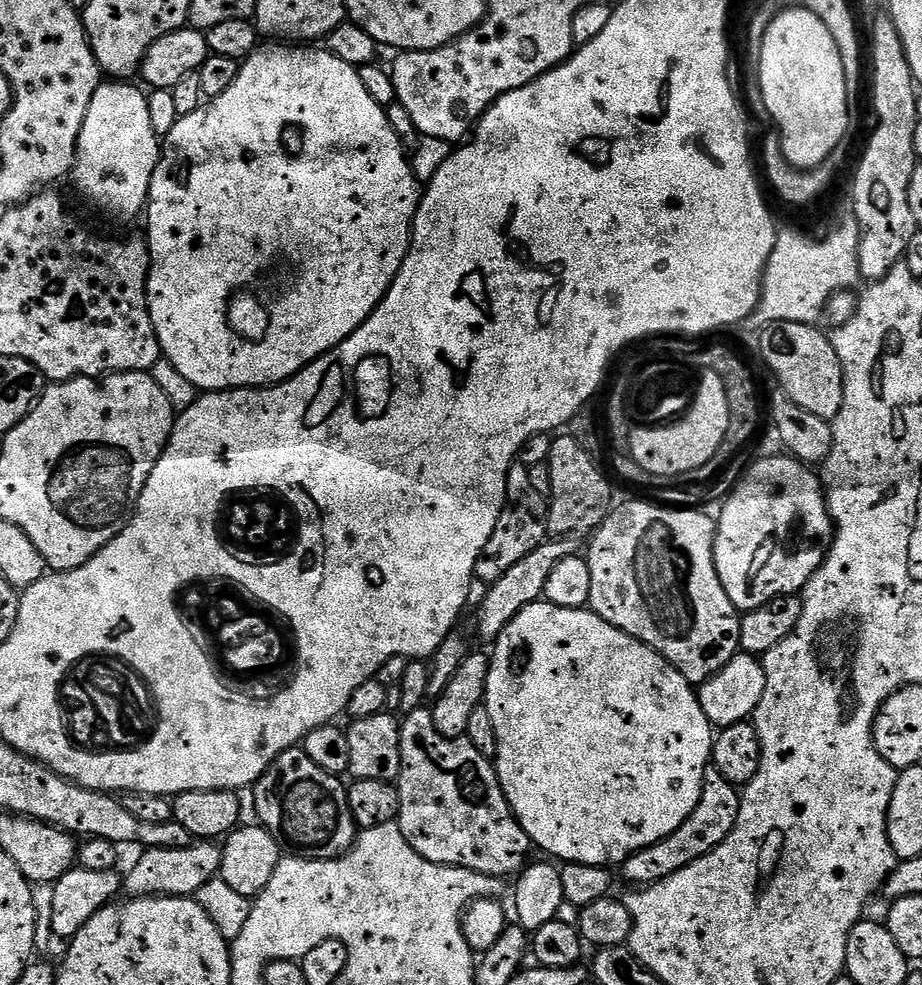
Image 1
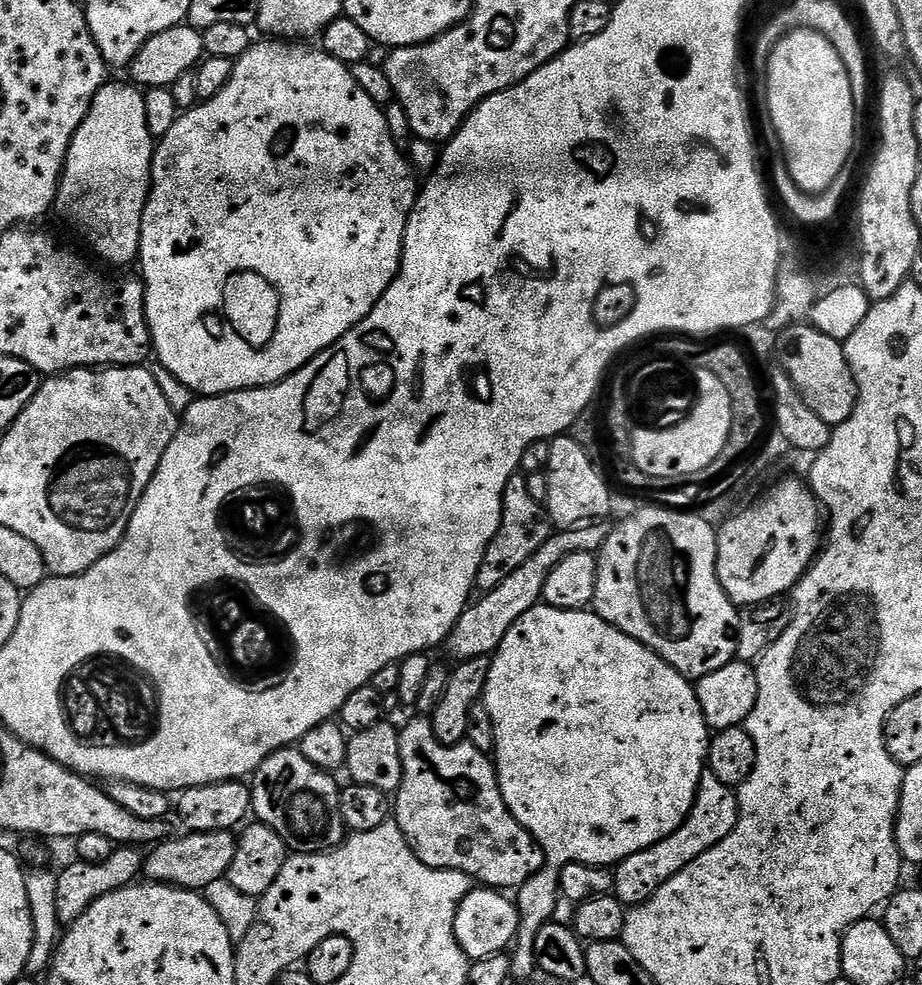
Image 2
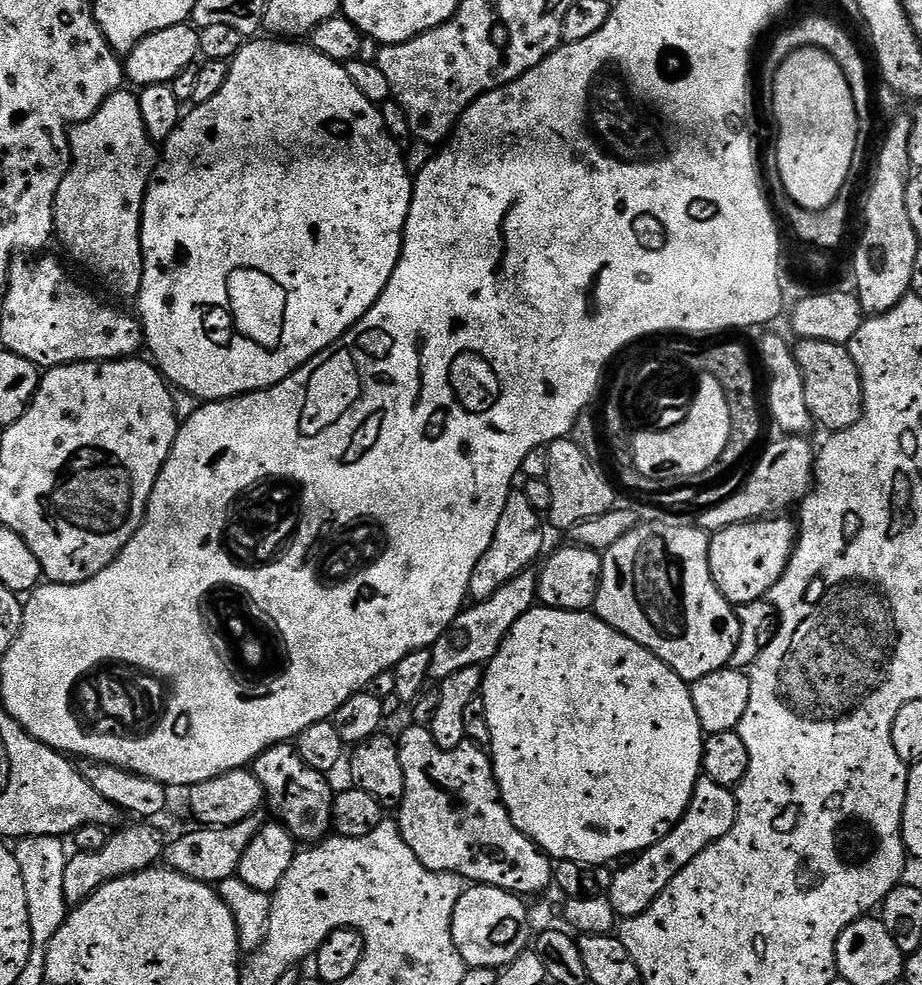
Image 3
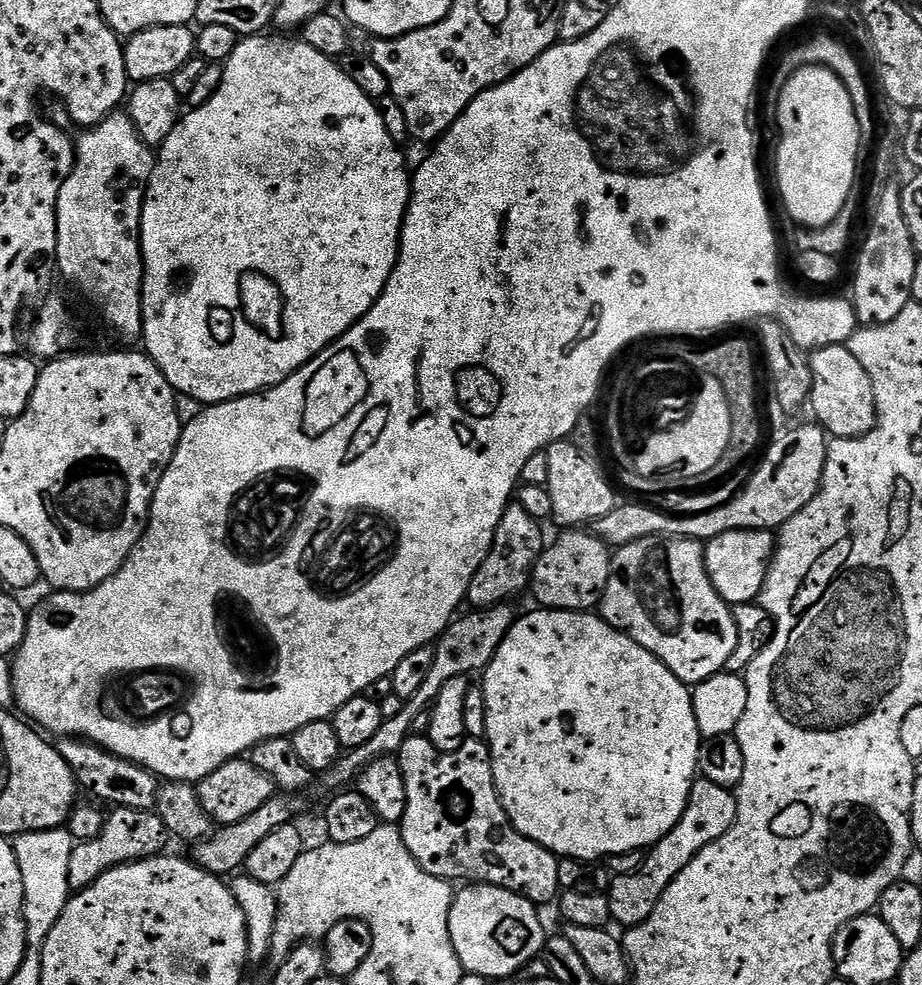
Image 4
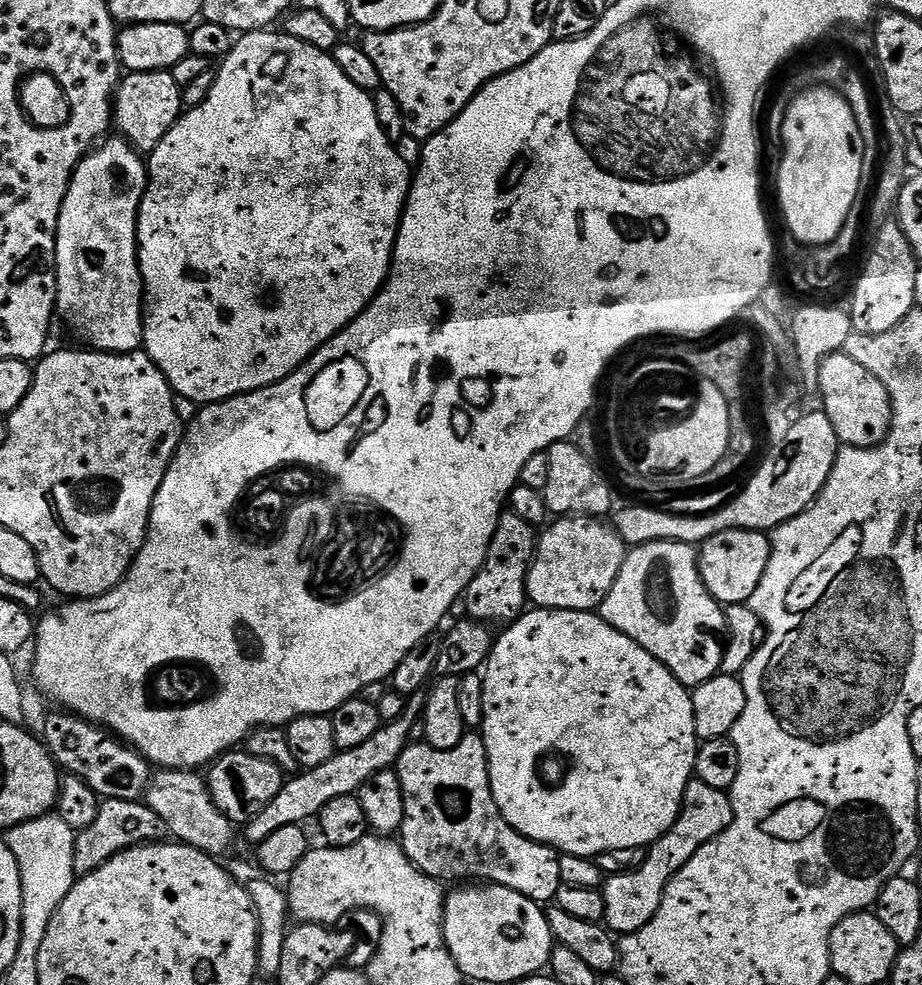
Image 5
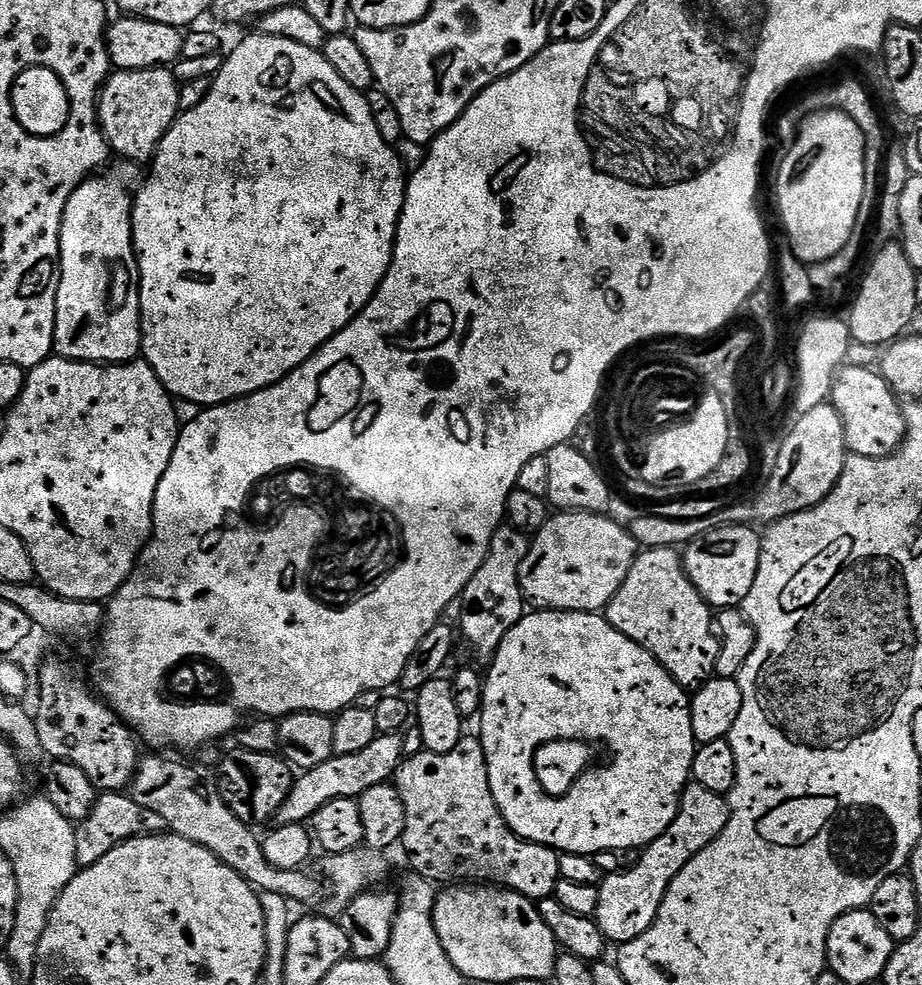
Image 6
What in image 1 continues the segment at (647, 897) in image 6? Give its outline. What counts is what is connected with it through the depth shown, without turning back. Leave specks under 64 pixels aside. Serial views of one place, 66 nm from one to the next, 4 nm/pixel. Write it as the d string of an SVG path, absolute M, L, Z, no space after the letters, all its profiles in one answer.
M709 767L704 775L704 789L702 798L698 798L698 806L694 806L694 814L682 822L674 834L670 834L662 842L636 852L629 860L624 861L622 871L632 886L647 886L657 884L667 876L673 876L678 870L690 866L698 858L710 854L734 830L734 822L738 822L741 789L735 784L726 782L722 774L713 767Z

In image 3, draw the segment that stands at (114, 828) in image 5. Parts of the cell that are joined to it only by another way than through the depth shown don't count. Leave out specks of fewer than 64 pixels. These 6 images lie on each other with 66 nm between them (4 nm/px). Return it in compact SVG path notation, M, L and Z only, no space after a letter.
M132 822L129 828L120 826L109 835L106 846L97 852L76 852L69 855L66 875L62 878L62 894L66 894L69 906L86 902L102 886L114 882L123 876L132 876L135 872L145 872L148 868L161 863L166 839L152 822Z

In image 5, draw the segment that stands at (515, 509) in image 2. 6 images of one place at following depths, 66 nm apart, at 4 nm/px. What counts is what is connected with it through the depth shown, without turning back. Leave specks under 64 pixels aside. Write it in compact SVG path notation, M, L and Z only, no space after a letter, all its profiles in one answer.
M511 510L501 512L484 564L462 597L462 608L464 604L465 610L468 611L465 612L467 619L485 626L507 626L524 615L530 604L528 571L532 559L536 557L537 543L538 532L532 524L518 518L518 514Z

